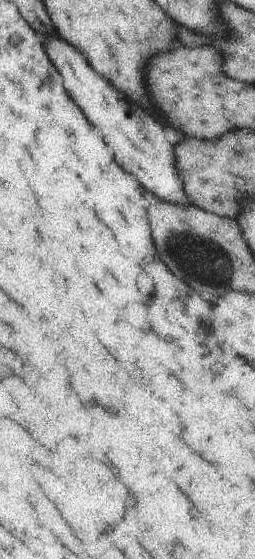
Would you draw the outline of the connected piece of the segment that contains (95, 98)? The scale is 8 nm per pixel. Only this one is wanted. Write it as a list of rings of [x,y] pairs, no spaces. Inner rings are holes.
[[[55,32],[43,36],[43,46],[53,66],[61,74],[63,88],[67,90],[67,94],[81,108],[85,118],[101,130],[103,140],[113,148],[115,162],[123,170],[131,172],[141,182],[141,186],[145,190],[151,190],[151,194],[155,194],[157,198],[173,204],[179,202],[190,205],[188,196],[181,188],[182,180],[178,177],[174,165],[174,155],[171,156],[171,144],[165,140],[157,120],[153,120],[151,114],[141,110],[137,104],[127,102],[107,79],[95,76],[89,64],[85,64],[85,60],[81,58],[81,51],[77,52],[77,47],[65,44]]]

